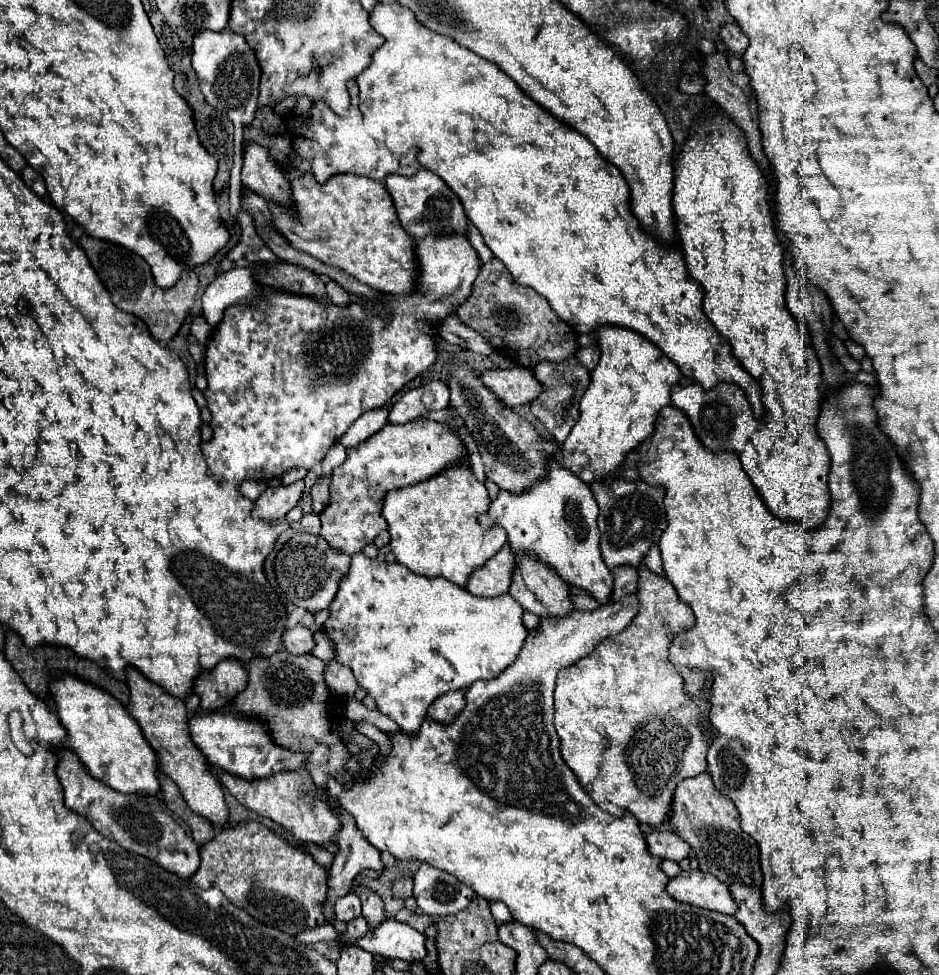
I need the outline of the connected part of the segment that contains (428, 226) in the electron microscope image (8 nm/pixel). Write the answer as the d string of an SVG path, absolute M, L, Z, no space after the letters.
M420 169L414 177L390 175L384 183L394 199L402 227L414 239L422 239L426 235L442 235L442 233L466 233L466 213L460 199L432 171Z

